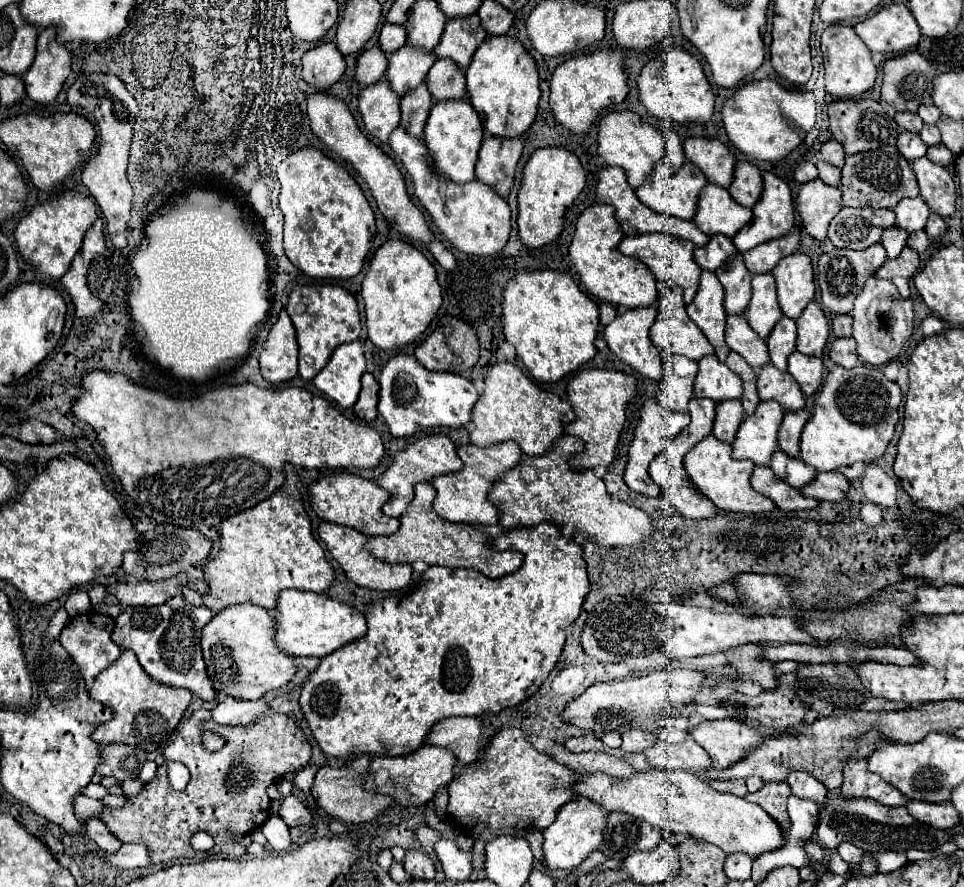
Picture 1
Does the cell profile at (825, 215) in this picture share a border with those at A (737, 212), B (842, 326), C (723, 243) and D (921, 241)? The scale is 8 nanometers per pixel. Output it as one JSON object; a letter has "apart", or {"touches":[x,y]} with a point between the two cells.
{"A":"apart","B":"apart","C":"apart","D":"apart"}

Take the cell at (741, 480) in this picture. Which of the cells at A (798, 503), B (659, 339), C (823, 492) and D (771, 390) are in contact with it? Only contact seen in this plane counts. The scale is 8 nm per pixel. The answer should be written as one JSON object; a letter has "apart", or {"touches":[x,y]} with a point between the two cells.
{"A":{"touches":[758,492]},"B":"apart","C":"apart","D":"apart"}

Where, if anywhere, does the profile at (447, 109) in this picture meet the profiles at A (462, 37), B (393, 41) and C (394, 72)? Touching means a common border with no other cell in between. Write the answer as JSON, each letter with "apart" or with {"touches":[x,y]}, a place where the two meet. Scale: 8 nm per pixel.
{"A":"apart","B":"apart","C":"apart"}

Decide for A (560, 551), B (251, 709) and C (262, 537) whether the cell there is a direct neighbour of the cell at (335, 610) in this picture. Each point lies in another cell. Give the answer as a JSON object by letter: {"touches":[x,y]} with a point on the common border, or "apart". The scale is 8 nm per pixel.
{"A":{"touches":[351,641]},"B":"apart","C":{"touches":[298,589]}}

